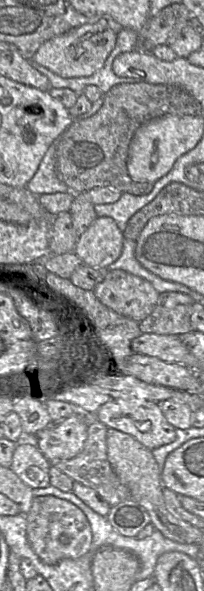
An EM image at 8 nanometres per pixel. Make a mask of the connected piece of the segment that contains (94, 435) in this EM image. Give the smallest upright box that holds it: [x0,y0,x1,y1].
[50,420,131,506]

